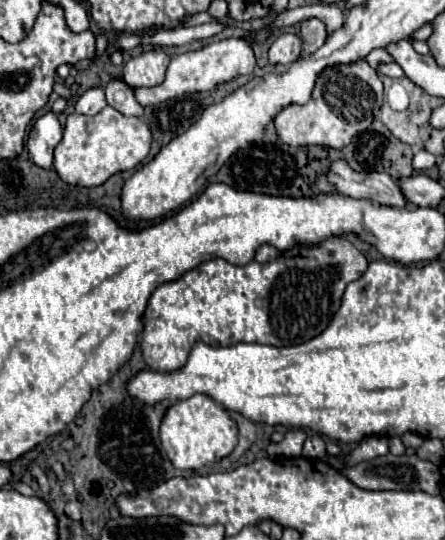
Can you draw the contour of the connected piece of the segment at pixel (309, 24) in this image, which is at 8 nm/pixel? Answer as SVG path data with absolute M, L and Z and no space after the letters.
M306 19L302 21L304 27L300 25L300 37L304 39L304 51L306 53L314 53L316 49L320 49L328 37L326 25L320 19Z

